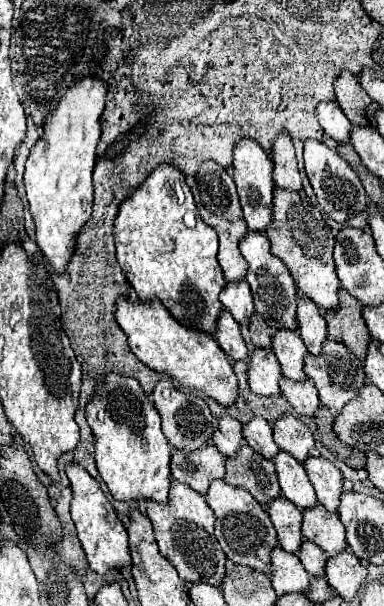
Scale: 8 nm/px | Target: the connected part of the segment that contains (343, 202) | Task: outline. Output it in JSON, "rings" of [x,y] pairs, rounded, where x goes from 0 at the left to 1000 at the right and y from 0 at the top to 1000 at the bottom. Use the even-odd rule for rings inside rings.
{"rings":[[[799,231],[794,234],[794,284],[799,294],[820,314],[831,340],[883,370],[898,363],[940,353],[956,343],[956,320],[935,297],[935,290],[919,284],[919,277],[867,248],[857,248],[841,234]]]}

